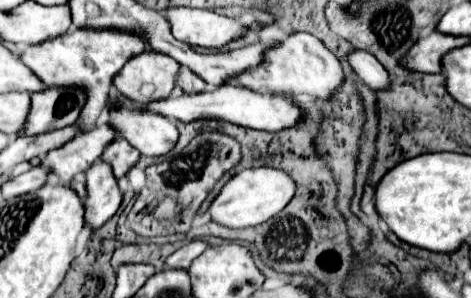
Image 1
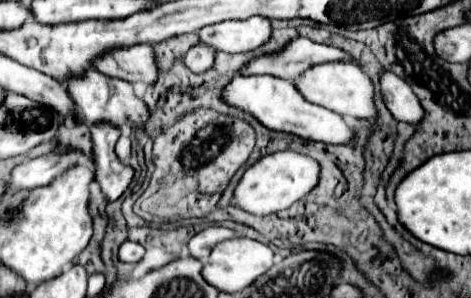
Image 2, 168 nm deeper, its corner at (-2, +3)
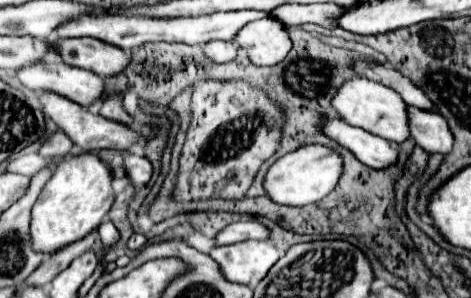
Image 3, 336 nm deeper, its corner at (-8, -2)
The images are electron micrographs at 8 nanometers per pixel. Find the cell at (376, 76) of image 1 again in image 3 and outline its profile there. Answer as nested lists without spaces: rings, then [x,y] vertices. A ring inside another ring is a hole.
[[[410,106],[410,110],[412,110],[412,140],[414,140],[422,150],[426,150],[428,154],[448,156],[448,154],[452,152],[452,148],[454,148],[454,136],[452,136],[452,132],[450,132],[450,128],[448,128],[448,122],[446,122],[440,114],[432,114],[432,112],[424,112],[424,110],[414,110],[412,106]]]

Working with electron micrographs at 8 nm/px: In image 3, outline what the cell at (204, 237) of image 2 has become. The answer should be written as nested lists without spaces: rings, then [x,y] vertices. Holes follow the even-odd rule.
[[[234,222],[230,226],[226,226],[218,236],[216,236],[216,244],[236,244],[236,242],[244,242],[244,240],[266,240],[270,236],[270,230],[256,222]]]

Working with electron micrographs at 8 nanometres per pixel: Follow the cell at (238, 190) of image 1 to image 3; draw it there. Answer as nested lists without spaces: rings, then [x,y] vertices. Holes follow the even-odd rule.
[[[308,144],[276,160],[266,174],[264,188],[274,202],[280,202],[286,206],[304,206],[328,196],[338,184],[342,170],[344,170],[344,160],[338,150],[324,144]]]

